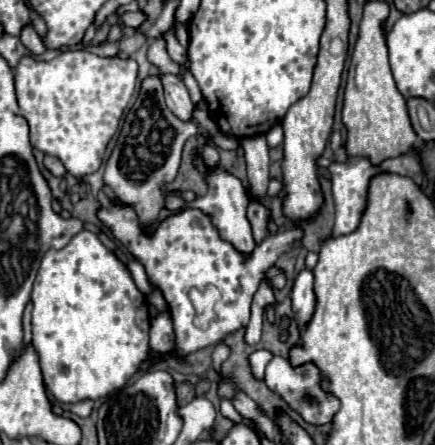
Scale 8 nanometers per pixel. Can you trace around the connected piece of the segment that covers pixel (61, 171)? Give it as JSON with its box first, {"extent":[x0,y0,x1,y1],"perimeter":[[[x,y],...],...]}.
{"extent":[44,156,66,176],"perimeter":[[[46,156],[46,158],[44,158],[44,166],[46,166],[54,176],[64,176],[64,174],[66,174],[64,164],[62,164],[56,156]]]}

